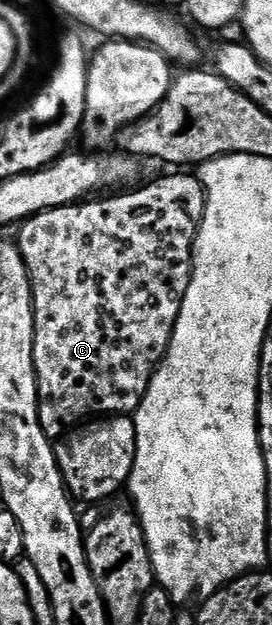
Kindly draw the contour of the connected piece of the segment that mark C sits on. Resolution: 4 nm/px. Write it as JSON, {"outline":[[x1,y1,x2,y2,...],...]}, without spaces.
{"outline":[[182,172,172,173,175,173,172,177,151,181,136,193,123,193,120,197,109,198,108,201,87,199,82,203,62,205,56,209,47,209,44,213,36,213,34,217,28,217,22,222,23,230,20,231,19,237,17,236,17,244,31,280,31,298,35,304,33,359,35,375,39,379,39,418,41,427,49,438,62,437,72,426,84,419,95,419,100,415,134,414,149,387,152,375,163,362,179,318,181,303,185,299,185,291,191,282,191,249,195,245,195,231,203,219,207,202,207,193,200,185,198,176,182,177,179,174]]}

